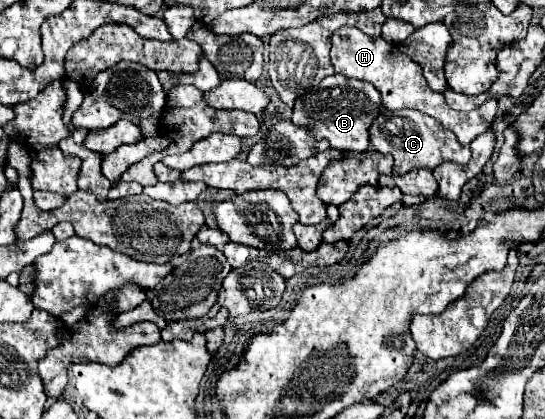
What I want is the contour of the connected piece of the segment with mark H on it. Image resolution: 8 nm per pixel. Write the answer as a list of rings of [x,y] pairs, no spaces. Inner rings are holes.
[[[342,27],[332,35],[332,51],[330,51],[332,67],[336,73],[346,75],[350,79],[360,79],[372,83],[380,95],[382,95],[382,105],[390,111],[394,109],[418,109],[426,115],[436,117],[446,129],[454,131],[458,141],[462,145],[468,145],[474,137],[478,137],[486,127],[492,125],[494,115],[496,115],[496,99],[488,99],[478,108],[470,113],[460,113],[448,107],[444,93],[430,91],[430,85],[426,83],[422,75],[422,67],[414,63],[408,55],[400,53],[400,49],[394,43],[386,43],[382,37],[368,37],[356,27]]]

